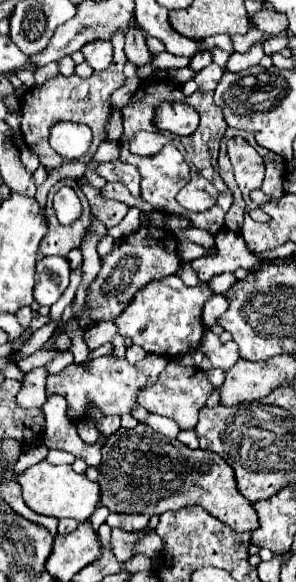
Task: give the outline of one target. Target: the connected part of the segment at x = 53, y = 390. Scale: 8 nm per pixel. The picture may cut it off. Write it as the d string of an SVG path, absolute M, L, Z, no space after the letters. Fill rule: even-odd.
M147 354L141 362L131 366L127 360L115 360L113 356L95 358L89 364L69 364L59 374L49 374L47 378L47 394L61 394L67 398L67 416L71 420L81 420L85 416L85 404L95 402L97 408L105 414L127 414L137 406L137 394L145 388L157 382L163 368L169 364L167 358L157 354Z

